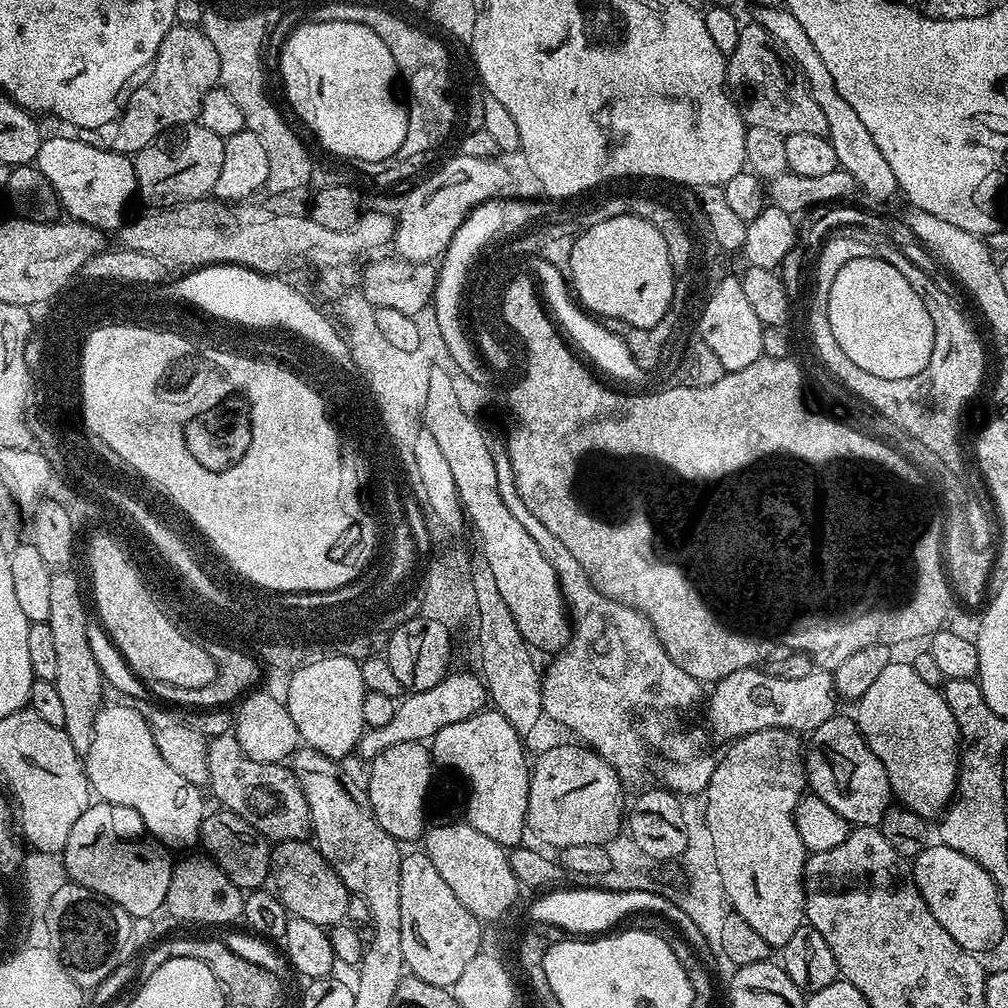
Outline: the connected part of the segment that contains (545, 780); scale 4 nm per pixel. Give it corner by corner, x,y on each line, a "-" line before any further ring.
567,742
560,746
554,747
552,750
546,750
544,753
535,757
534,763
530,768
530,775
528,778
528,822
527,827
541,840
544,844
553,844
556,850
564,849
568,846
583,846
586,843
594,843
607,845
608,839
615,834
616,831
621,831
622,821
626,816
626,800
624,804
624,788
620,776
616,772
616,769
606,763
598,753
593,752
591,748
587,746
581,746
579,743
573,744
573,742

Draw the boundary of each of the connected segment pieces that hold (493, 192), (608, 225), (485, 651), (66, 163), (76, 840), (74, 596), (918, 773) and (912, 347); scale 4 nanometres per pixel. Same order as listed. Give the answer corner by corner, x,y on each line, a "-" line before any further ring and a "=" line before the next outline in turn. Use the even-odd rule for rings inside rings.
453,154
433,176
425,178
421,184
416,184
412,192
404,196
404,201
400,204
400,214
395,217
395,234
393,236
393,247
401,259
408,261
418,261
420,263
429,263
441,257
448,249
448,244
454,238
458,226
472,213
479,204
485,204
486,201
501,195
500,187
504,184
504,168
499,164
499,159
493,158
470,158
=
614,217
598,222
593,228
584,228
577,238
573,253
570,254
570,270
570,284
579,303
597,317
620,318
630,322
631,326
648,328
659,322
671,305
675,279
666,242
663,241
658,229
642,217
=
479,550
473,551
468,564
469,574
477,600
476,638
480,644
480,668
489,699
495,711
502,714
522,738
529,737
535,721
543,714
541,690
543,679
532,658
533,651
521,636
506,600
499,593
498,582
=
52,136
41,139
34,161
46,174
50,186
60,199
60,207
71,219
91,224
101,230
119,229
125,223
124,211
136,191
136,166
129,157
98,146
90,146
73,136
=
96,802
84,811
78,822
74,822
74,830
70,830
70,838
62,853
67,875
75,883
122,906
122,910
126,910
133,918
155,917
156,911
165,907
164,899
170,890
173,861
168,861
169,853
155,843
131,844
123,840
112,825
112,812
113,805
=
68,570
53,571
50,578
50,618
46,621
54,638
58,674
54,683
58,686
58,695
64,707
66,722
64,733
70,738
74,750
86,754
90,742
94,742
94,722
105,703
106,683
97,659
90,650
87,637
87,624
90,621
90,608
84,605
84,596
80,593
80,584
=
893,662
886,666
886,670
882,670
882,674
870,686
870,690
866,690
866,694
862,694
862,698
855,701
854,719
860,728
860,733
864,735
864,741
870,746
870,750
882,762
882,766
886,770
886,774
890,778
890,786
892,787
892,795
903,807
914,810
922,817
936,818
943,813
944,809
952,803
956,790
956,777
958,775
958,733
956,723
954,722
954,714
950,714
950,706
944,701
944,693
940,688
931,688
926,686
926,682
922,682
922,678
918,678
918,674
914,674
911,663
=
875,255
868,257
854,258
853,261
847,262
846,266
839,270
838,276
834,278
834,284
830,287
829,296
829,318
830,330
834,332
835,338
838,340
838,346
842,348
846,357
850,358
855,365
866,370
867,373
876,374
878,378
914,378
914,374
918,374
922,370
926,370
926,362
930,362
930,354
934,350
934,325
931,322
930,315
922,304
922,299
914,292
912,286
906,282
902,274
894,268
894,266
885,258
879,258

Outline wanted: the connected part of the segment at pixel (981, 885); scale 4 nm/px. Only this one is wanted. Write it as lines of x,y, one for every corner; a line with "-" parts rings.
936,842
914,857
912,874
926,906
930,906
930,914
938,918
958,946
967,952
983,954
1002,938
1006,918
998,902
998,890
990,874
986,874
978,862
970,862
966,854
958,854
958,850
950,850
950,846

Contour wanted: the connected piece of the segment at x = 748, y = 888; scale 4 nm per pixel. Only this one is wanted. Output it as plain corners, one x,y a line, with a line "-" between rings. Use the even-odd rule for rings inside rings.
785,728
758,730
731,741
724,757
716,760
702,799
705,825
714,842
714,857
731,911
756,931
769,949
783,950
798,926
806,923
804,914
804,861
810,853
798,834
796,807
806,792
806,752
801,737

